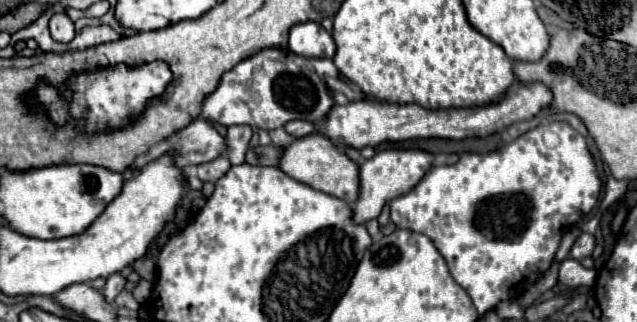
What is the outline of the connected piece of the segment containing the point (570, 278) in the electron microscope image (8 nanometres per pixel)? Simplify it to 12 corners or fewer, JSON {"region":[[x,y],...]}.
{"region":[[565,258],[559,264],[559,282],[577,288],[593,286],[595,270]]}

